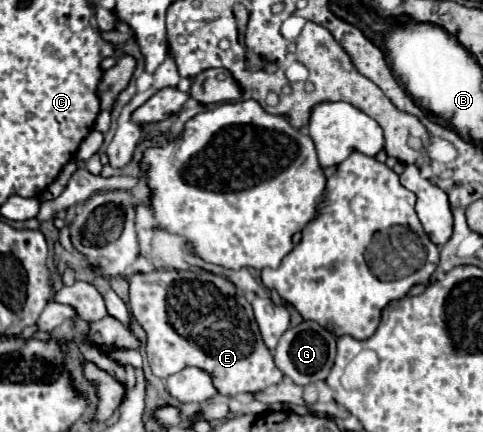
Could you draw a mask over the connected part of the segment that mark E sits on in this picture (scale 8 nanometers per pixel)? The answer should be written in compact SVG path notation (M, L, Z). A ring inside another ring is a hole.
M152 270L138 272L130 278L130 298L128 306L136 322L146 332L146 356L150 368L158 378L168 378L170 374L180 372L182 368L194 366L212 376L212 384L224 396L236 394L256 394L266 390L272 384L278 384L284 376L276 368L270 350L260 338L258 324L252 314L252 304L238 296L238 288L228 276L212 272L192 272L192 270Z

